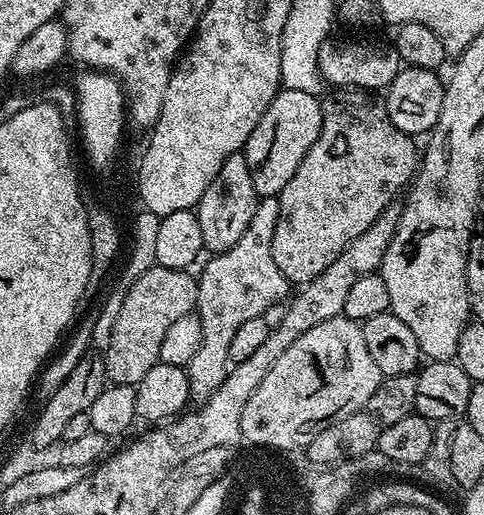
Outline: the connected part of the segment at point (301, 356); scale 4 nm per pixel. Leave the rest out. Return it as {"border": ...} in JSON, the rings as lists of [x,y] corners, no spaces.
{"border":[[[340,314],[328,321],[320,321],[320,325],[308,329],[304,337],[296,337],[284,354],[276,357],[276,365],[268,369],[268,377],[260,381],[256,393],[248,397],[248,405],[244,405],[244,413],[240,417],[243,440],[258,449],[273,449],[275,452],[297,452],[305,449],[314,435],[327,429],[334,422],[356,413],[366,406],[368,399],[376,393],[377,387],[384,377],[376,361],[372,361],[372,353],[368,353],[368,345],[364,341],[362,324],[355,319],[348,319]]]}

